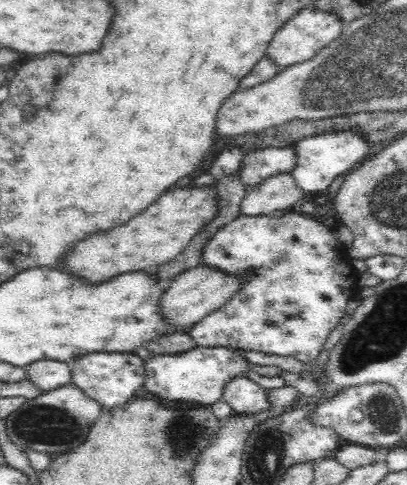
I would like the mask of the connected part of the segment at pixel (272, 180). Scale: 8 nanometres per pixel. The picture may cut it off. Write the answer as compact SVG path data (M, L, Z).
M289 173L276 174L247 191L240 201L239 213L257 217L270 215L274 210L291 209L304 199L304 194Z

